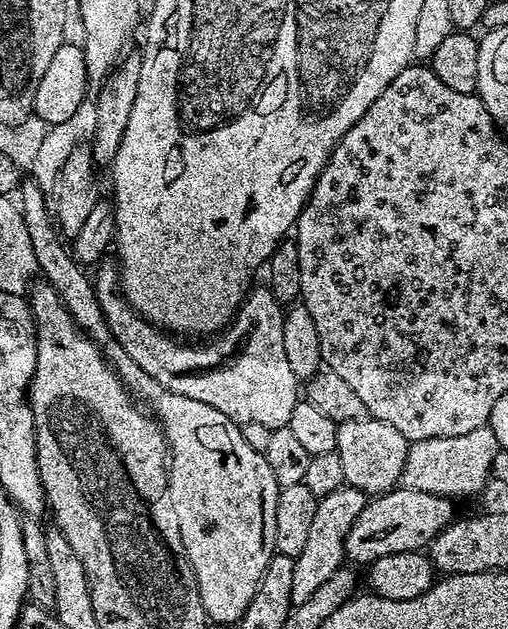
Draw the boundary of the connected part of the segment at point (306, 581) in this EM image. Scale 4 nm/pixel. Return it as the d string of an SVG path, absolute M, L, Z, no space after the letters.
M348 484L341 485L337 490L317 499L315 517L311 520L311 529L307 531L307 540L303 543L303 552L293 560L295 573L291 583L291 600L294 606L303 604L322 586L335 572L342 569L345 557L345 541L347 532L351 532L351 524L355 524L355 516L363 512L367 496L361 490Z

